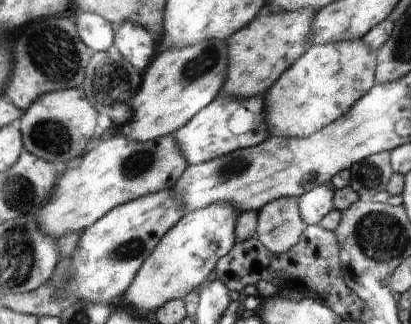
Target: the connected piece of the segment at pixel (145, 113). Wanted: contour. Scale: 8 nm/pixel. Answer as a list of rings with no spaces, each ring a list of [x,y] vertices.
[[[226,40],[202,41],[188,48],[166,47],[142,72],[138,94],[132,98],[132,120],[119,128],[118,135],[132,142],[154,142],[182,129],[222,93],[229,65]]]

